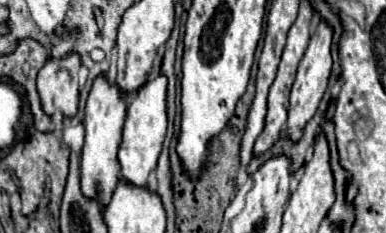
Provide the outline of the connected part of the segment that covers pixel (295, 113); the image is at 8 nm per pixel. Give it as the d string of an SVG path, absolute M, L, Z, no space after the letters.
M319 22L319 26L315 28L315 34L311 36L309 48L305 50L305 56L299 62L297 78L293 82L291 96L289 96L289 120L287 120L287 136L293 142L297 142L303 136L305 124L313 118L313 114L321 102L321 96L327 88L327 80L329 80L331 64L333 64L333 60L331 60L331 34L333 34L331 26L325 22Z

